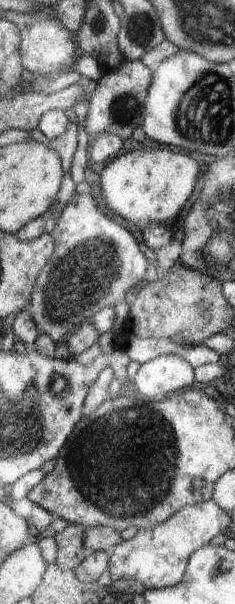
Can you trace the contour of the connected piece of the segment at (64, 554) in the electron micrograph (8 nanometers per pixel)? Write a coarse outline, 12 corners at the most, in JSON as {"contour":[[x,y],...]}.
{"contour":[[68,524],[53,537],[54,564],[76,568],[91,553],[83,531]]}

